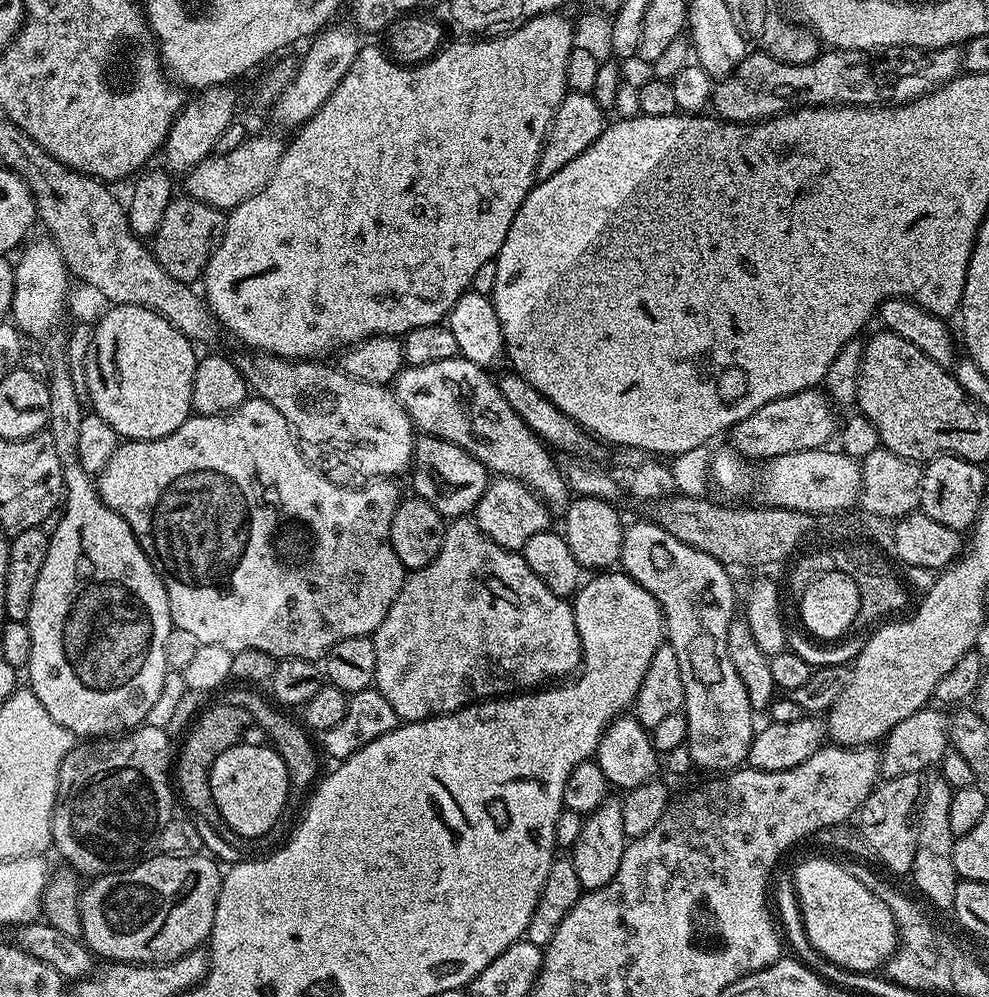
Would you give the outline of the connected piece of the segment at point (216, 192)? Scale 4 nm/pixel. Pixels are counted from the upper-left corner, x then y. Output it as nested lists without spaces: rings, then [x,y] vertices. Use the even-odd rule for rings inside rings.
[[[249,135],[248,139],[242,142],[242,146],[237,146],[226,154],[208,156],[197,168],[187,173],[187,195],[221,210],[237,208],[239,204],[246,202],[246,198],[258,194],[262,186],[268,184],[285,147],[285,141],[280,141],[276,136]]]

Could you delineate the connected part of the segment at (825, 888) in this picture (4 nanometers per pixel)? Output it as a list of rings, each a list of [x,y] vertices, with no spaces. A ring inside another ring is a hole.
[[[804,860],[794,868],[797,900],[810,942],[830,963],[849,972],[872,974],[896,951],[898,929],[886,902],[875,896],[842,863]]]

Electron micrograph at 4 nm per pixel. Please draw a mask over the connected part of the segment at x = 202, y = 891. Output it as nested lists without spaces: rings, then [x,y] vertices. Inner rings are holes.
[[[208,854],[155,855],[83,885],[82,939],[93,957],[122,964],[168,964],[197,951],[211,936],[222,868]]]

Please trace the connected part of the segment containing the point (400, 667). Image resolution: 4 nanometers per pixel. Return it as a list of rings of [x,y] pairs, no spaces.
[[[471,515],[457,516],[445,527],[438,554],[429,564],[415,569],[405,579],[398,598],[394,598],[390,610],[386,610],[386,618],[382,618],[382,622],[371,637],[374,642],[374,654],[378,654],[374,687],[382,694],[382,698],[386,698],[386,702],[390,702],[390,706],[394,706],[394,714],[398,714],[404,722],[430,720],[433,716],[447,716],[448,713],[456,712],[473,702],[536,690],[549,682],[571,677],[580,667],[580,635],[571,603],[565,597],[554,594],[554,590],[550,590],[546,582],[542,582],[542,578],[538,578],[534,570],[530,570],[530,566],[526,566],[520,552],[506,550],[490,538],[486,538],[486,534],[482,534],[482,530]]]

